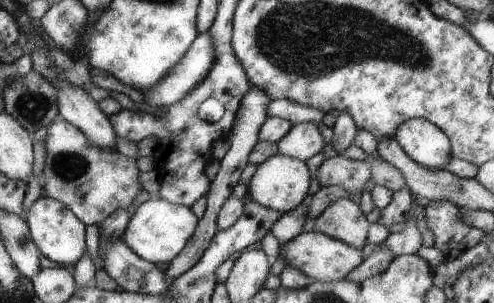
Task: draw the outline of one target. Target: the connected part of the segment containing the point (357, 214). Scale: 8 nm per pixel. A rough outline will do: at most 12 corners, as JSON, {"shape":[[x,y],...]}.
{"shape":[[341,197],[314,218],[314,231],[354,249],[368,224],[358,204]]}

